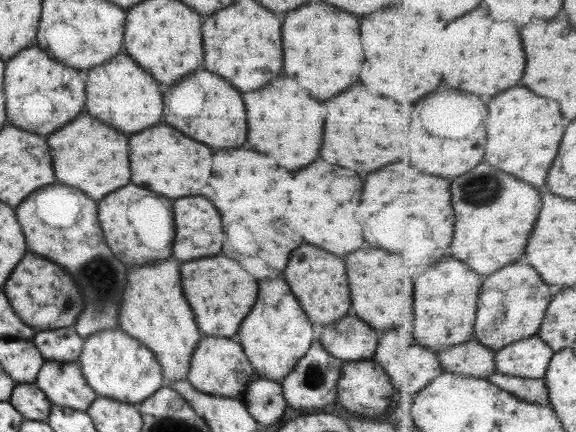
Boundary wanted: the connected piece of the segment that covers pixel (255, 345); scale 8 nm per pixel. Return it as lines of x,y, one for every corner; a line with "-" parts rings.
283,278
259,282
257,286
257,302
251,308
251,312
243,318
237,338
245,357
253,367
255,378
280,382
307,353
311,342
315,340
317,329
309,323

